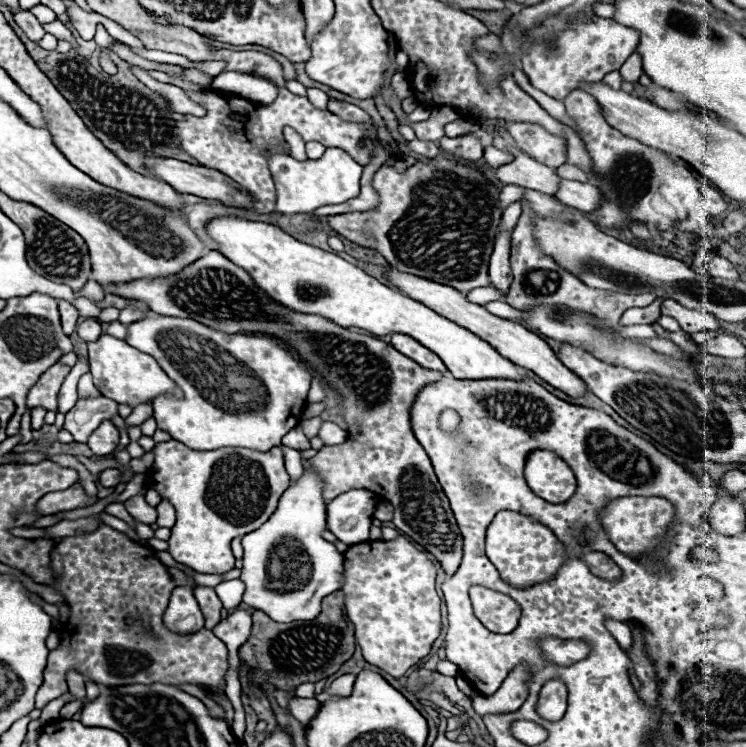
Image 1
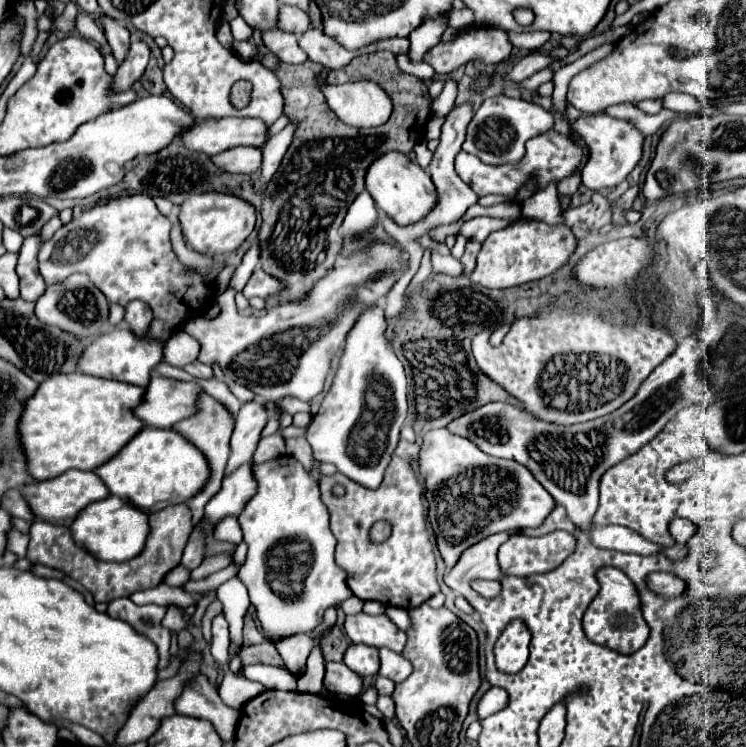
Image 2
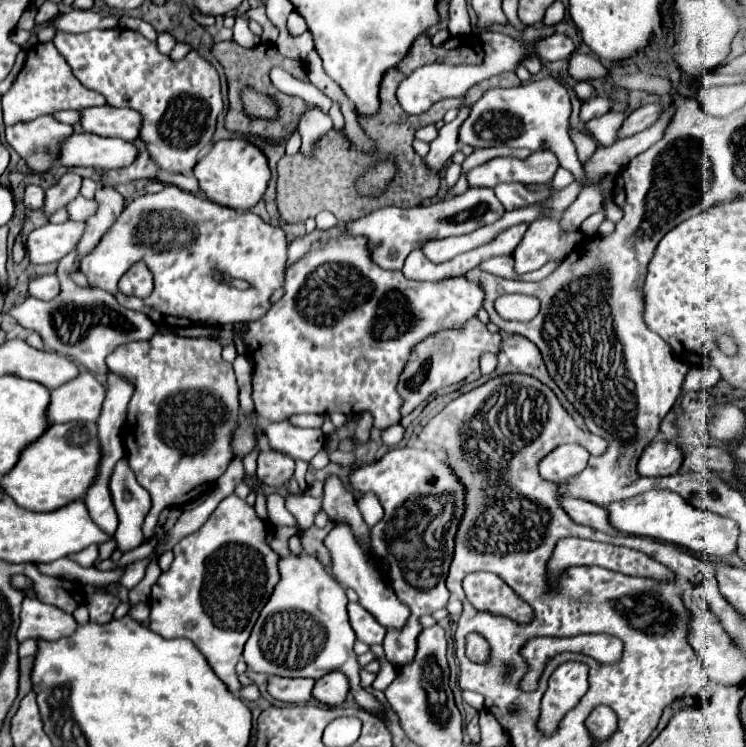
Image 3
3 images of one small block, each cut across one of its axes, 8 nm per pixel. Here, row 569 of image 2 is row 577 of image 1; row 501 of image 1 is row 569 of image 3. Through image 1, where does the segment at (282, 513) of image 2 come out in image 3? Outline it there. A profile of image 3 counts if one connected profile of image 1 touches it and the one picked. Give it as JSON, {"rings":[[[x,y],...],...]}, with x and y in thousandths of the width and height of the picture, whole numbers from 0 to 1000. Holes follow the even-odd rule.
{"rings":[[[389,742],[386,747],[375,747],[375,782],[365,793],[359,809],[354,811],[354,817],[349,819],[349,825],[340,835],[340,843],[327,865],[327,876],[324,876],[327,886],[340,900],[383,905],[383,908],[421,908],[421,910],[426,910],[440,900],[456,897],[469,910],[469,926],[472,926],[475,937],[485,948],[491,948],[493,953],[507,959],[512,953],[512,945],[496,926],[491,926],[483,918],[483,889],[475,876],[477,851],[466,833],[464,809],[466,809],[466,801],[464,801],[461,787],[448,776],[445,768],[437,766],[437,760],[421,744],[413,744],[413,742],[391,744]]]}

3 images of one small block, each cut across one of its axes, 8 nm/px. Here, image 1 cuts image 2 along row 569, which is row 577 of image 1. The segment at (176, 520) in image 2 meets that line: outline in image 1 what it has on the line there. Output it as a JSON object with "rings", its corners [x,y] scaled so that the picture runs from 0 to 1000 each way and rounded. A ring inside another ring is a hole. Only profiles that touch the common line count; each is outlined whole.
{"rings":[[[134,701],[126,712],[83,720],[67,742],[67,758],[78,771],[64,784],[88,803],[94,827],[80,843],[80,865],[64,876],[59,916],[48,929],[48,948],[56,950],[67,937],[91,926],[88,902],[94,897],[147,921],[209,913],[231,918],[303,918],[303,900],[308,892],[306,867],[284,843],[271,841],[260,849],[236,849],[220,838],[217,822],[236,779],[204,734]],[[172,825],[188,827],[193,838],[201,835],[214,857],[193,857],[190,835],[172,838],[166,833]]]}

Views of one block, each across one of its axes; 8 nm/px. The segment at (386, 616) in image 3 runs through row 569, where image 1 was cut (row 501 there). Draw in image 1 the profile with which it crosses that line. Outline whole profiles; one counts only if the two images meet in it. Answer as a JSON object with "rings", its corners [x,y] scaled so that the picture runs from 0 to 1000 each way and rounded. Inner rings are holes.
{"rings":[[[466,656],[456,661],[437,677],[440,710],[466,731],[491,726],[507,669],[509,664],[496,656]]]}

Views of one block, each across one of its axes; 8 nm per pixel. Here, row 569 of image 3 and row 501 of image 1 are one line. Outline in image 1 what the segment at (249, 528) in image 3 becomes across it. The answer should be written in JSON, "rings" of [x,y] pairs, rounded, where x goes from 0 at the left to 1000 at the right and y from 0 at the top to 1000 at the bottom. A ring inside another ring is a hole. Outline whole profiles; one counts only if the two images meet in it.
{"rings":[[[236,589],[214,592],[206,597],[204,640],[198,637],[198,653],[212,656],[217,667],[225,667],[236,680],[236,701],[231,704],[231,718],[225,723],[228,744],[255,758],[268,768],[303,768],[314,760],[314,744],[308,726],[316,718],[327,718],[346,710],[373,677],[373,667],[389,651],[389,640],[381,629],[378,600],[365,600],[359,605],[343,605],[332,600],[295,600],[295,602],[257,602]]]}

